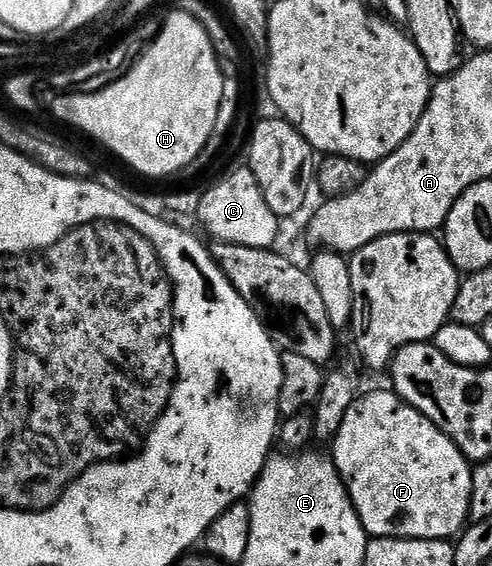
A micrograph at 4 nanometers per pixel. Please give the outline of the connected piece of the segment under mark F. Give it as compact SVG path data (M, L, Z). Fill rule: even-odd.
M388 390L365 393L346 412L342 428L330 443L330 457L348 488L354 508L372 538L438 538L452 540L469 525L473 467L464 453L422 412Z

